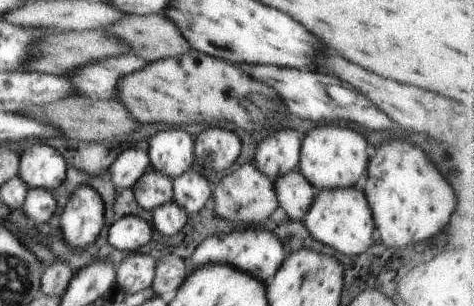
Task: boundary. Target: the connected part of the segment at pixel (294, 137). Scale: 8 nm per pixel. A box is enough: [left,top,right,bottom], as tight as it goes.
[254,129,301,182]

